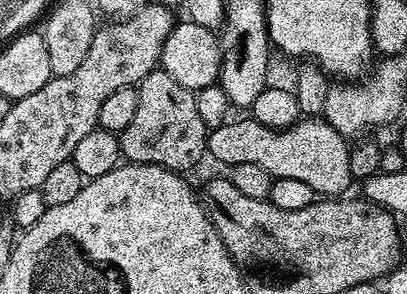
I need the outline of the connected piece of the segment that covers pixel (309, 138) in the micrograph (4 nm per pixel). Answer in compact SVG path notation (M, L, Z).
M253 116L245 117L227 120L220 128L207 133L206 149L211 159L214 157L216 161L223 162L223 167L226 168L236 164L260 164L260 168L266 169L274 178L301 180L304 184L309 184L318 196L342 196L349 191L346 189L349 188L350 182L355 181L354 169L350 167L351 143L340 132L336 132L336 128L332 128L332 124L328 124L325 118L302 116L288 128L273 130L257 122Z

